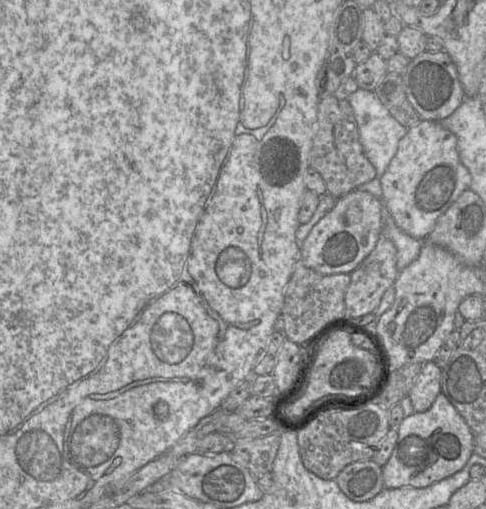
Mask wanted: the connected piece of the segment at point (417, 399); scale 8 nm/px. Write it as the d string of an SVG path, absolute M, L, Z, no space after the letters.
M433 361L423 364L408 393L415 412L423 412L431 407L441 392L440 379L441 368L439 366Z

